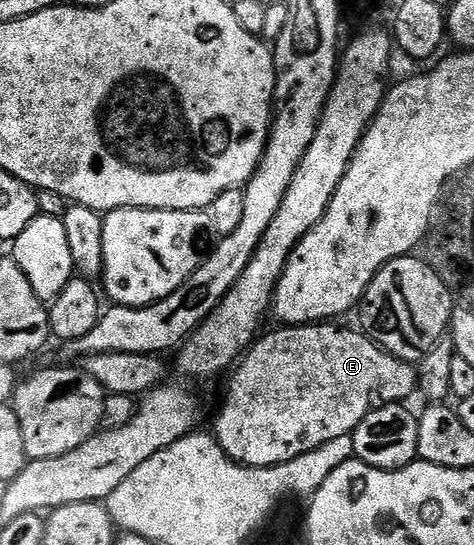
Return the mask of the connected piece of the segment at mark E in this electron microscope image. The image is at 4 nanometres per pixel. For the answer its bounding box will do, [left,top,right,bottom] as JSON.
[214,322,418,468]

